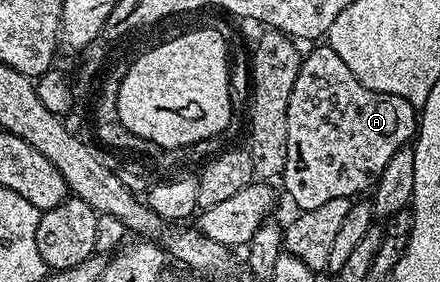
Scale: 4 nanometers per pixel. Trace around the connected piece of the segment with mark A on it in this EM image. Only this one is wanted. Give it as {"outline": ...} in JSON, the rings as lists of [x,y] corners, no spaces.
{"outline":[[[318,46],[322,48],[318,48],[315,52],[306,52],[302,65],[300,66],[300,70],[296,74],[296,86],[292,86],[292,94],[288,98],[288,150],[290,151],[290,157],[288,158],[288,162],[284,166],[284,170],[282,171],[282,175],[280,177],[280,184],[283,184],[286,187],[286,192],[290,195],[290,200],[295,204],[295,209],[301,210],[303,212],[307,212],[308,210],[316,210],[316,206],[321,206],[322,203],[330,201],[331,198],[344,198],[345,196],[349,196],[351,198],[357,197],[359,194],[357,192],[362,192],[365,190],[373,189],[374,184],[380,178],[380,174],[384,170],[384,166],[388,166],[388,161],[392,158],[392,154],[396,154],[396,150],[398,148],[405,148],[407,145],[411,143],[415,139],[416,129],[418,126],[418,116],[416,115],[416,110],[412,105],[405,100],[404,98],[396,98],[392,94],[384,94],[383,92],[377,92],[376,90],[368,90],[360,83],[360,81],[356,78],[356,74],[352,74],[352,70],[348,70],[348,66],[344,66],[343,60],[340,58],[340,54],[336,54],[336,50],[332,50],[329,46]]]}

